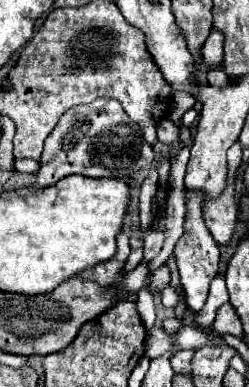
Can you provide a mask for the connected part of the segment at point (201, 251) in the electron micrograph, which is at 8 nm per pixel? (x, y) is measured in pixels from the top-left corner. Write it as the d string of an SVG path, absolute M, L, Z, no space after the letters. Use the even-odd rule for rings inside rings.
M199 193L185 197L187 203L187 215L185 215L185 235L177 241L175 245L175 255L177 255L177 267L179 267L179 275L181 275L181 283L187 295L187 305L193 311L201 311L207 295L209 295L209 283L211 279L217 275L217 267L219 267L219 247L217 241L213 239L213 235L209 233L209 229L205 227L201 213L199 213Z

